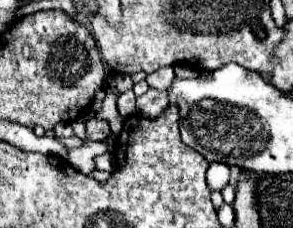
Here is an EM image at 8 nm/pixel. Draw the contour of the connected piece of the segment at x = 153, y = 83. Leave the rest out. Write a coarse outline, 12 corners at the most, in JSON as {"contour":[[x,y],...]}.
{"contour":[[172,68],[146,76],[150,88],[170,90],[174,80]]}

